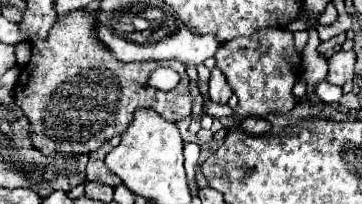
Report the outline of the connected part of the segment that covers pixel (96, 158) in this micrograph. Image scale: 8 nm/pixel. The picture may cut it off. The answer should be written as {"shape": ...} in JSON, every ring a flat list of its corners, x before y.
{"shape":[[113,137,113,139,109,139,107,143,103,143,97,151,89,153,87,181,99,181,99,183,107,183,107,185,113,185,113,187,121,183,121,179,119,179,117,175,113,175,113,173,105,167,105,163,103,163,105,155,107,155,117,143,119,143,119,137]]}

